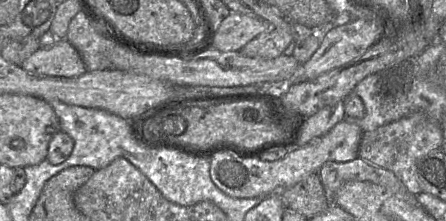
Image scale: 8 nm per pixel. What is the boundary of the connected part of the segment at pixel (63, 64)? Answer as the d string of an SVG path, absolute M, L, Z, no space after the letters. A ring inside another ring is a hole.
M66 39L40 47L21 67L28 73L50 77L73 78L87 72L79 52Z

